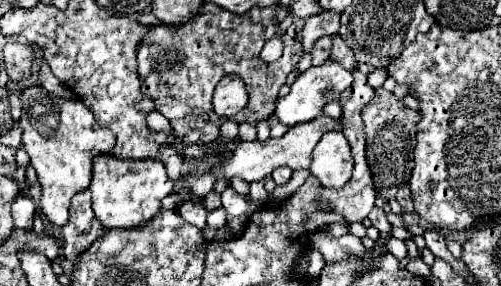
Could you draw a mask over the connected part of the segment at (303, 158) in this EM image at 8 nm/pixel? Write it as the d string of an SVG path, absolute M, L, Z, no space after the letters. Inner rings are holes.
M324 112L308 122L308 124L298 124L296 128L290 128L286 132L286 136L274 140L266 140L266 142L260 142L260 140L254 140L254 142L240 142L240 148L236 148L236 152L232 152L232 160L224 160L224 164L220 164L220 168L214 168L210 172L196 172L196 176L182 176L180 184L188 184L192 188L192 192L196 196L204 196L208 194L210 190L214 190L214 184L218 178L234 178L234 176L240 176L244 178L246 182L258 182L258 180L264 180L266 176L270 176L276 168L280 166L288 166L292 170L300 170L300 168L308 168L310 162L312 162L312 150L314 146L320 142L320 138L330 132L330 130L336 130L336 132L342 132L342 120L340 118L332 118L332 116L326 116Z

